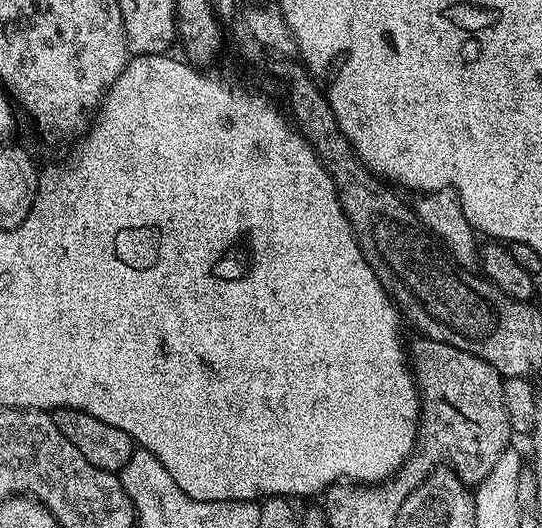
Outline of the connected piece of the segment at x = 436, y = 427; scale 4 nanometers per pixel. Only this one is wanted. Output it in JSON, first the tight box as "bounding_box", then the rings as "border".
{"bounding_box":[408,339,513,486],"border":[[[416,339],[414,343],[413,356],[419,359],[417,387],[421,393],[421,423],[418,444],[408,465],[427,472],[431,464],[448,460],[459,480],[468,486],[478,486],[513,439],[511,424],[507,421],[504,377],[479,360],[469,356],[457,358],[454,352],[441,350],[433,340]]]}

